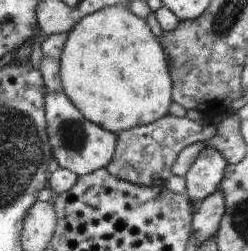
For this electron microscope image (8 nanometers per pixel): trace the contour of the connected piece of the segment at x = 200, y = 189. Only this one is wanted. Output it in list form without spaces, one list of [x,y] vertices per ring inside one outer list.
[[[205,147],[185,174],[186,195],[194,205],[198,205],[220,189],[223,172],[227,167],[224,157],[213,147]]]

